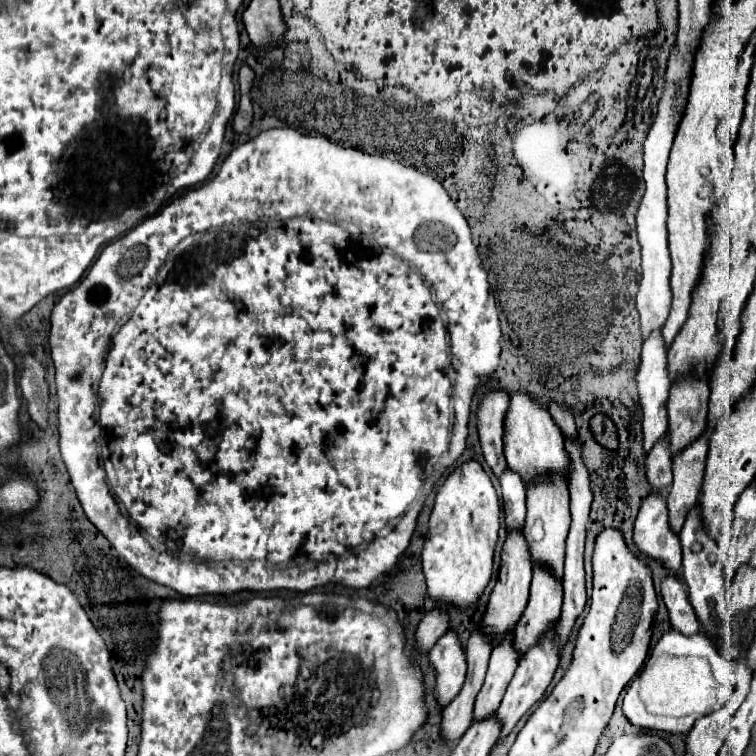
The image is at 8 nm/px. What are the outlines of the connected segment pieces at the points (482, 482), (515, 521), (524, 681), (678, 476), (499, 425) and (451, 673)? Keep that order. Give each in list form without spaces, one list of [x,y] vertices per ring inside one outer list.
[[[471,460],[445,480],[435,496],[435,506],[429,518],[421,564],[427,578],[427,594],[439,604],[451,604],[459,610],[477,606],[493,572],[493,554],[499,532],[499,498],[481,468]]]
[[[507,468],[507,472],[499,478],[501,482],[501,500],[505,510],[507,532],[523,530],[525,526],[525,488],[519,476]]]
[[[547,636],[547,644],[539,644],[539,648],[535,648],[535,652],[527,652],[527,660],[523,660],[523,664],[517,666],[515,676],[509,682],[509,688],[505,692],[505,698],[503,698],[503,702],[501,702],[499,710],[497,710],[497,720],[501,722],[501,736],[499,736],[497,744],[505,736],[509,736],[509,732],[515,728],[515,724],[521,720],[521,716],[533,704],[537,704],[543,698],[543,694],[545,694],[547,686],[551,684],[553,674],[557,670],[557,662],[559,662],[559,656],[555,652],[555,644],[551,644],[551,636]]]
[[[705,432],[679,460],[673,464],[673,484],[667,494],[667,510],[669,510],[669,526],[675,534],[681,532],[689,510],[699,500],[699,488],[703,482],[703,468],[707,458],[707,442],[709,432]]]
[[[499,390],[485,392],[479,406],[479,440],[481,440],[485,462],[489,464],[489,468],[497,478],[507,468],[507,462],[503,456],[507,408],[509,408],[509,396]]]
[[[449,630],[439,638],[429,652],[429,664],[435,670],[435,698],[443,710],[461,692],[467,672],[467,658],[455,630]]]

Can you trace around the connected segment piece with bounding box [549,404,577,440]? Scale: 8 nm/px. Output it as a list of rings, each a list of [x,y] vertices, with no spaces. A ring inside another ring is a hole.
[[[551,404],[549,406],[549,412],[555,420],[555,424],[559,426],[559,430],[567,436],[567,438],[577,438],[577,430],[575,430],[575,422],[573,422],[573,414],[567,412],[565,408],[561,408],[559,404]]]

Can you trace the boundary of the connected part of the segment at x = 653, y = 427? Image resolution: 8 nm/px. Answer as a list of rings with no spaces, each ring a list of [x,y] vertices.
[[[655,332],[651,340],[643,342],[641,352],[641,364],[635,376],[637,392],[639,392],[639,404],[641,404],[641,428],[643,428],[643,450],[651,452],[651,448],[667,434],[667,396],[669,396],[669,384],[667,384],[667,350],[663,348],[663,336],[661,332]]]

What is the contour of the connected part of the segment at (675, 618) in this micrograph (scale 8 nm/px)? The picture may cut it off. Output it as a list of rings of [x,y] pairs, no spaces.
[[[667,576],[661,584],[661,596],[669,610],[669,622],[671,628],[681,632],[683,636],[693,636],[699,632],[697,616],[691,608],[691,602],[683,590],[683,584],[675,576]]]

